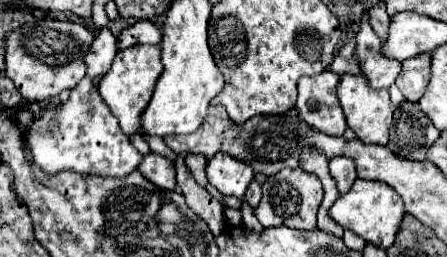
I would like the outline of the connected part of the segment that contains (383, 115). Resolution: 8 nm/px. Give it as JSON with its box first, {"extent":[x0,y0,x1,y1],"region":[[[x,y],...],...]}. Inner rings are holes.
{"extent":[338,74,394,146],"region":[[[346,74],[340,78],[340,84],[338,84],[338,100],[342,104],[348,126],[354,130],[354,134],[362,142],[380,144],[380,146],[388,144],[388,134],[390,134],[392,114],[394,114],[388,90],[370,90],[370,86],[362,74],[358,74],[358,76]]]}

